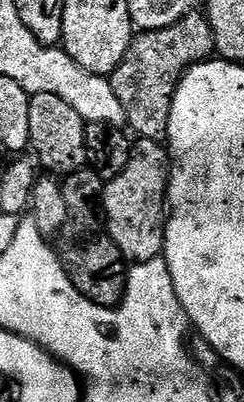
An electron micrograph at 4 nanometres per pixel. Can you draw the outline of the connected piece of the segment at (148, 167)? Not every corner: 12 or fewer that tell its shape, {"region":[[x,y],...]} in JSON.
{"region":[[140,138],[106,180],[105,235],[128,264],[159,259],[169,151]]}

